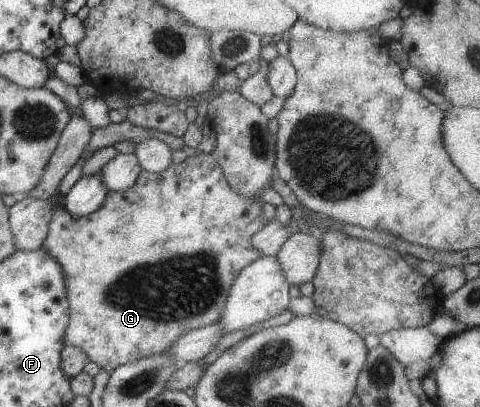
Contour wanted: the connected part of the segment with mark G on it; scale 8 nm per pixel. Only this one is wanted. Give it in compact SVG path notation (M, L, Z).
M208 149L199 156L187 157L183 162L172 162L160 173L141 170L130 187L124 191L107 191L103 204L96 211L75 218L75 220L72 220L71 215L58 204L59 197L61 196L56 192L49 199L52 204L52 213L42 247L58 262L64 276L69 316L61 342L63 346L71 345L83 350L89 361L95 362L109 374L115 370L115 367L123 363L135 362L167 350L170 344L184 332L215 323L220 318L220 311L224 308L233 279L244 266L260 256L258 250L252 247L250 238L266 225L266 220L261 214L261 202L253 197L244 197L232 189L227 184L216 158Z

